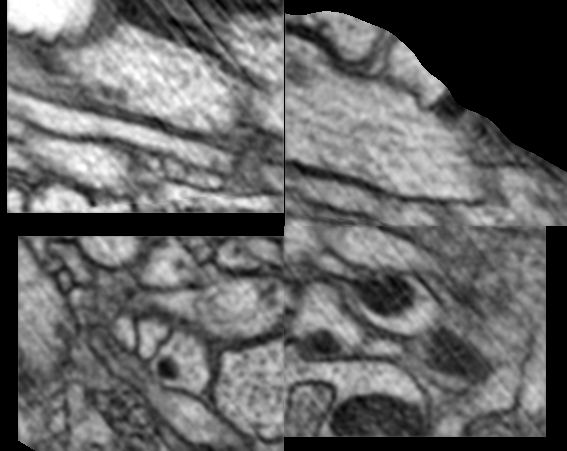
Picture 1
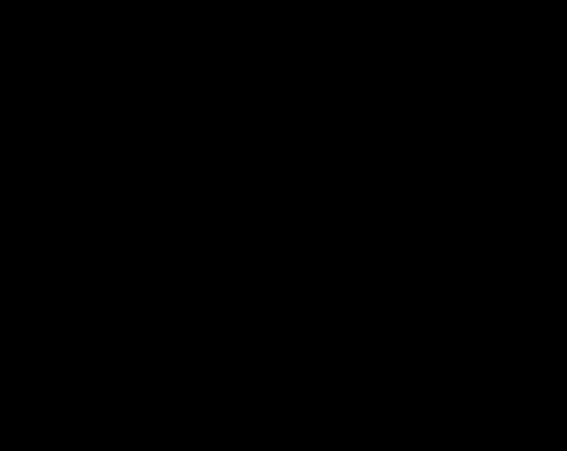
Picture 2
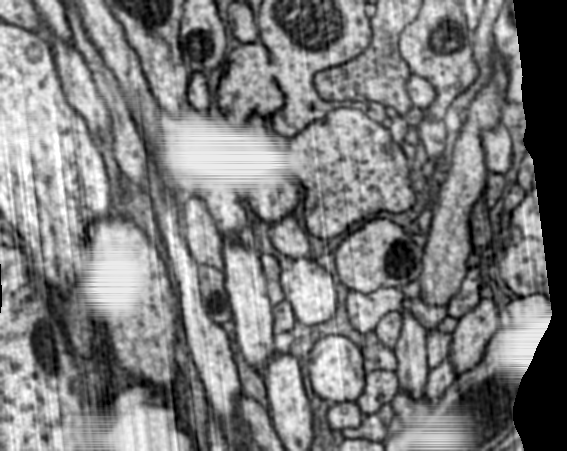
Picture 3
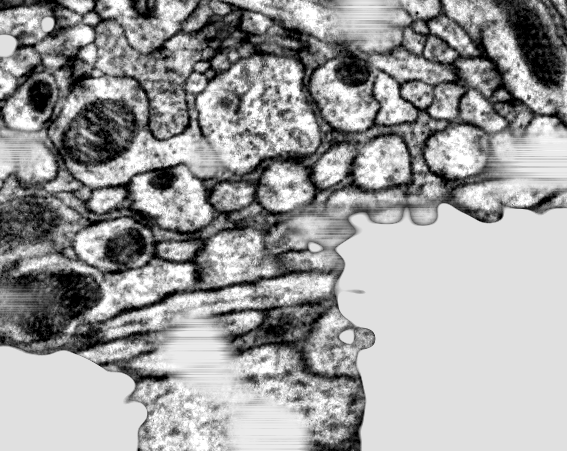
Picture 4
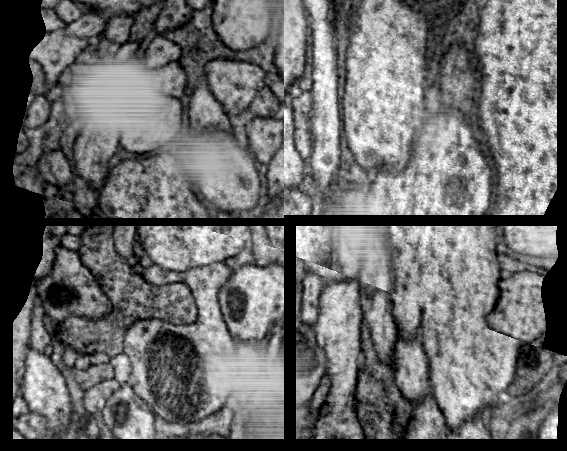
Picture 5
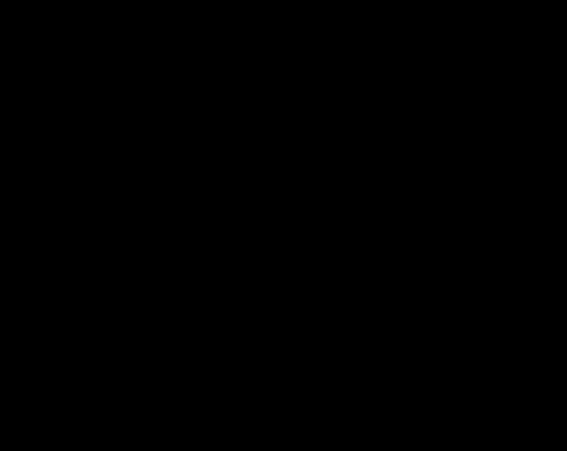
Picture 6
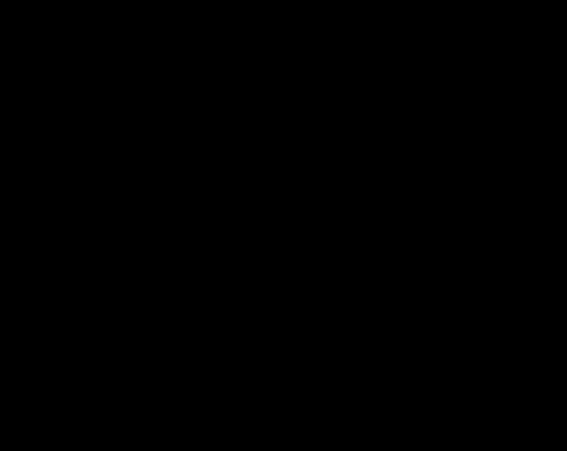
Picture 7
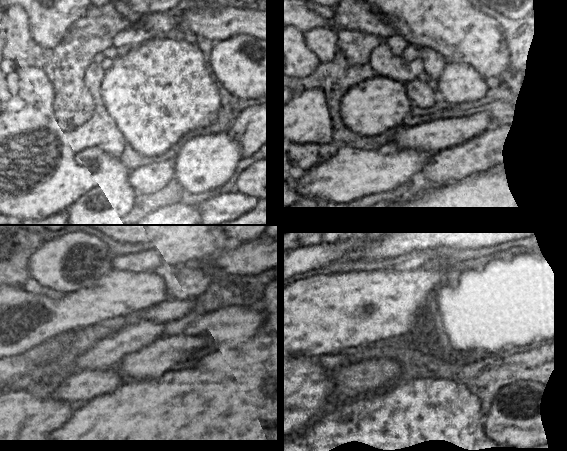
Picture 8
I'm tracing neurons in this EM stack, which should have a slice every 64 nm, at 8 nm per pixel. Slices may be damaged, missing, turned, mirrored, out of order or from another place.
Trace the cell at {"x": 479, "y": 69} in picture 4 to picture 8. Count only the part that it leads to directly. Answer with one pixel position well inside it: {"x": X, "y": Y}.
{"x": 352, "y": 15}

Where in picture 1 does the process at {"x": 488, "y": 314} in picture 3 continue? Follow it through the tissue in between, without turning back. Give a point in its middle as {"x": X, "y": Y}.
{"x": 93, "y": 427}

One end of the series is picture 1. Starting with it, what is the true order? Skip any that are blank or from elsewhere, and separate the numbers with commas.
1, 5, 8, 4, 3

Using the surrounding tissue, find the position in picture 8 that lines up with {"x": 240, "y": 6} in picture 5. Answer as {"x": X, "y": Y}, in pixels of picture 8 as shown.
{"x": 388, "y": 102}

